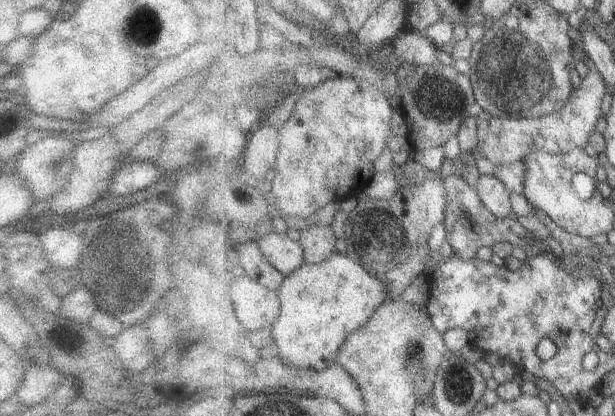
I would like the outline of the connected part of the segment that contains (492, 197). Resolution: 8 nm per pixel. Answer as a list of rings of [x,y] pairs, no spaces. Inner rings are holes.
[[[480,175],[476,191],[482,203],[499,218],[511,216],[511,194],[497,175]]]

